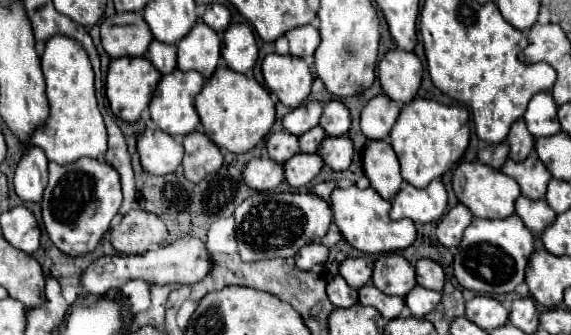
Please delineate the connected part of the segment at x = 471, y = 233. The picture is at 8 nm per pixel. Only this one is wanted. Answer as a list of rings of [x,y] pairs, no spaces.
[[[515,215],[507,219],[473,219],[455,251],[455,279],[461,287],[481,295],[511,293],[523,281],[525,265],[535,249],[535,235]]]

